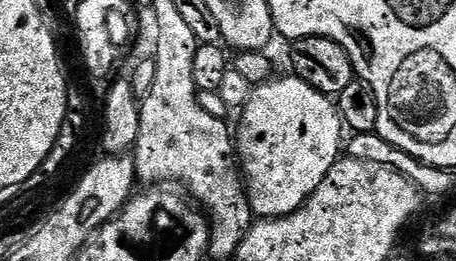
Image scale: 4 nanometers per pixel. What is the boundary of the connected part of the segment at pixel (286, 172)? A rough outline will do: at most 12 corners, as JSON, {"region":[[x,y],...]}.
{"region":[[297,75],[235,128],[257,218],[289,216],[343,152],[336,103]]}

